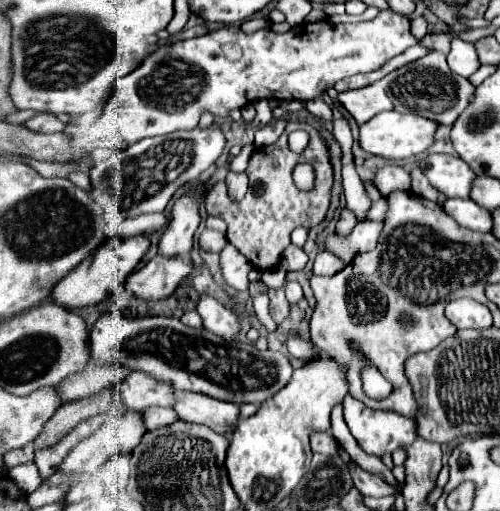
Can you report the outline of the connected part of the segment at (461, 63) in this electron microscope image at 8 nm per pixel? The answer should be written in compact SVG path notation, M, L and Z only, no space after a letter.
M453 38L451 40L451 50L447 54L447 64L449 64L449 70L453 74L459 74L463 78L469 78L481 66L481 62L477 58L475 44L465 42L461 38Z

